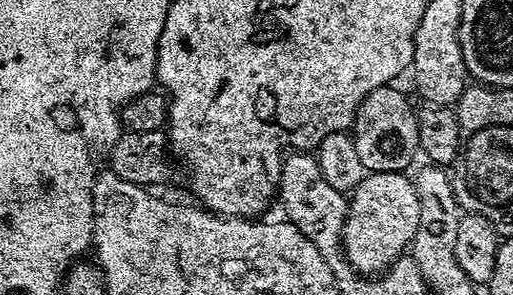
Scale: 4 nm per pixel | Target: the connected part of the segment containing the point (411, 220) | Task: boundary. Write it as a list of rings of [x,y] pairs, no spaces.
[[[370,172],[364,181],[350,193],[348,201],[348,223],[344,225],[343,243],[346,245],[346,259],[361,274],[383,274],[392,267],[394,261],[405,255],[418,230],[420,199],[415,183],[407,180],[404,172]]]

